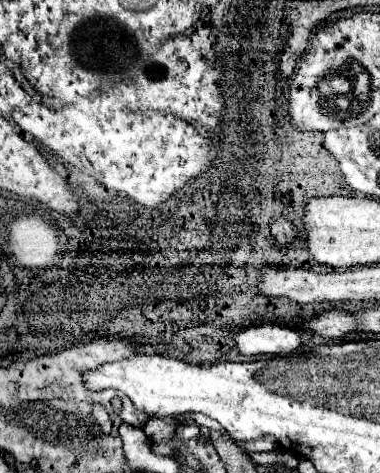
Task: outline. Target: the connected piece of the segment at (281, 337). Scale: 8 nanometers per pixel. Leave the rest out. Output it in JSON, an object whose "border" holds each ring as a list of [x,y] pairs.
{"border":[[[265,323],[235,335],[241,355],[291,355],[301,347],[301,333],[297,329]]]}

